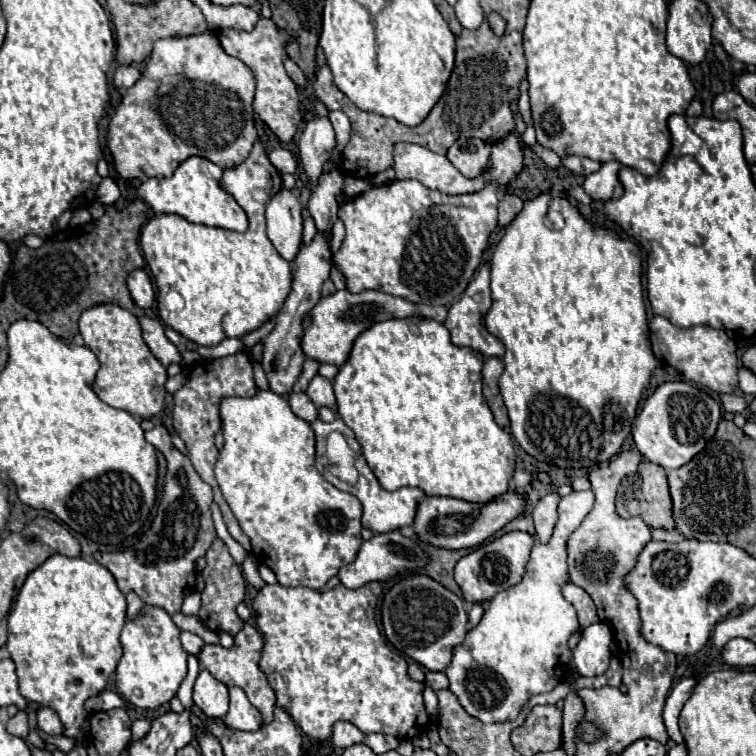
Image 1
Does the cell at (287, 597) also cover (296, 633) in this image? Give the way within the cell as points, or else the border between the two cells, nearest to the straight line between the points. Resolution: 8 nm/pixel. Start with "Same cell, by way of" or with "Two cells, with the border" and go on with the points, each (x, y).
Same cell, by way of (288, 615)

